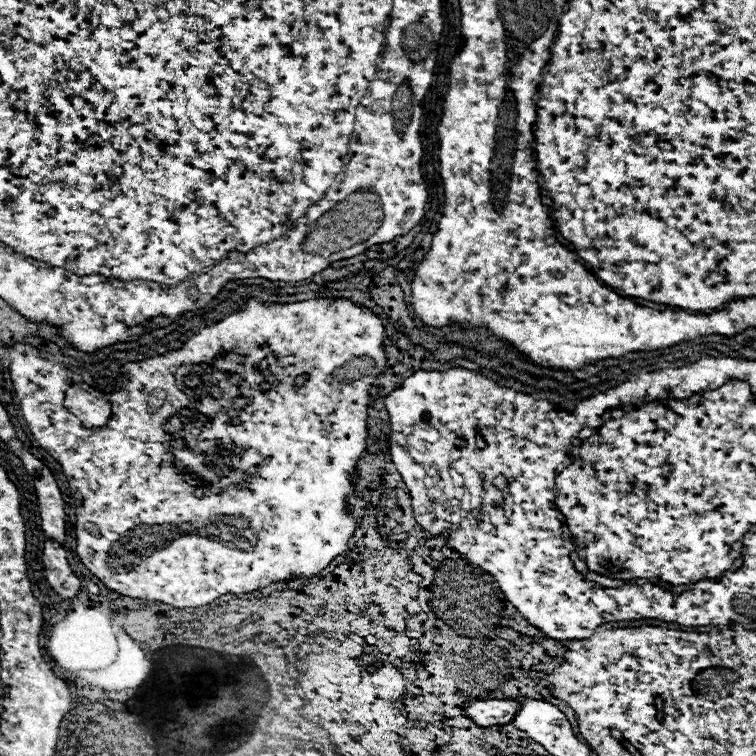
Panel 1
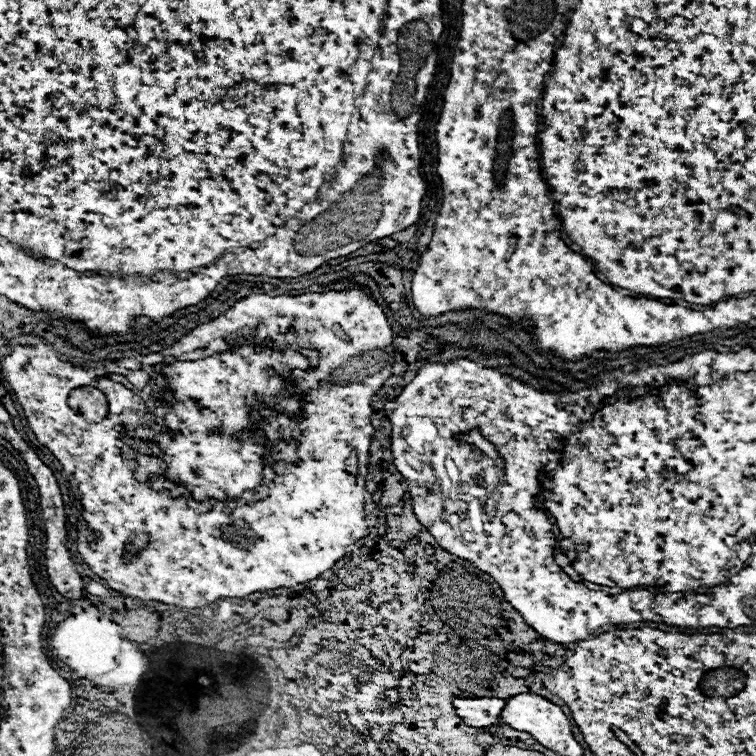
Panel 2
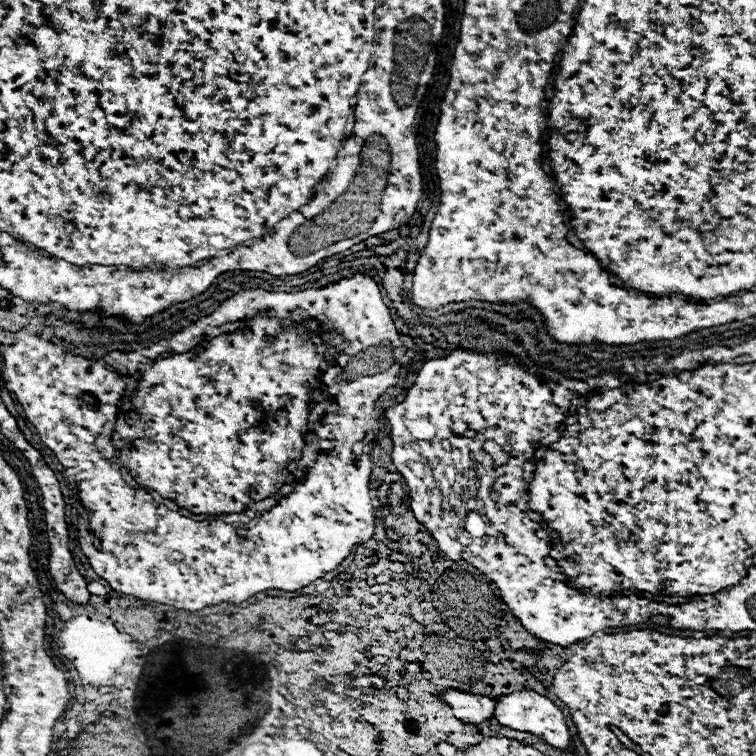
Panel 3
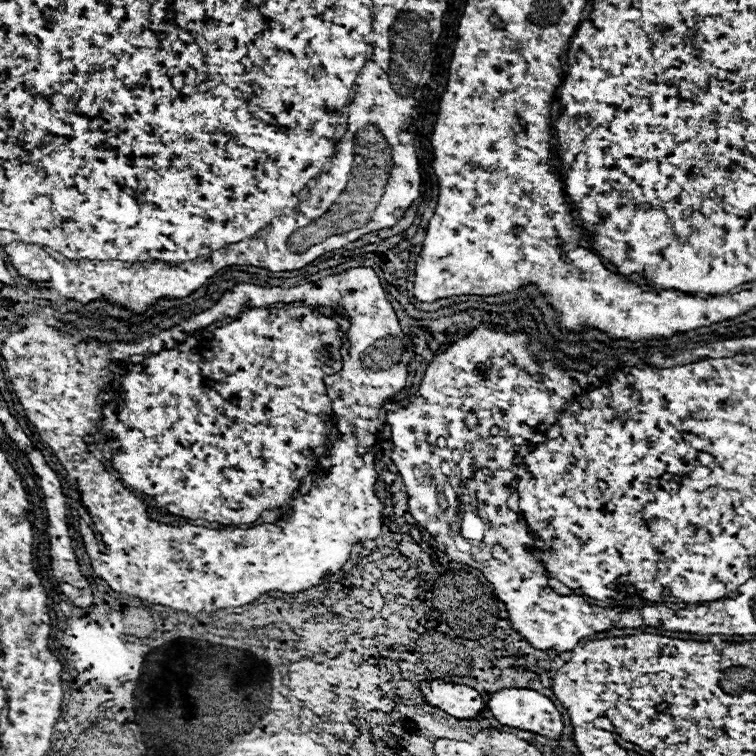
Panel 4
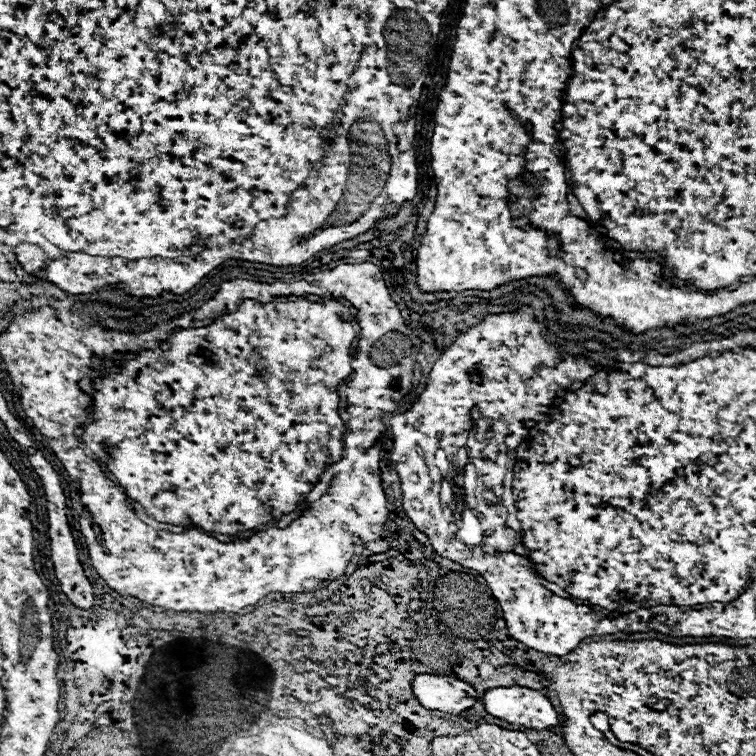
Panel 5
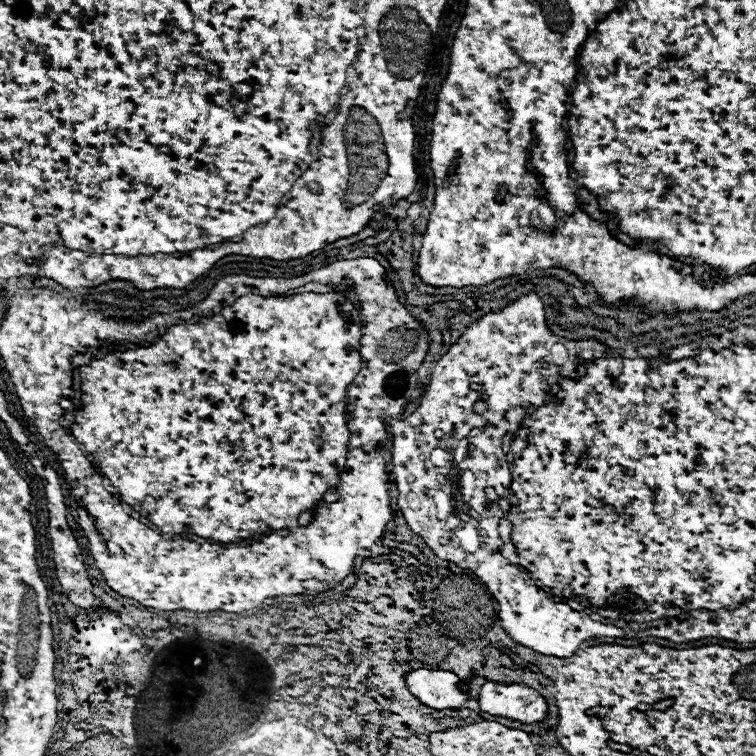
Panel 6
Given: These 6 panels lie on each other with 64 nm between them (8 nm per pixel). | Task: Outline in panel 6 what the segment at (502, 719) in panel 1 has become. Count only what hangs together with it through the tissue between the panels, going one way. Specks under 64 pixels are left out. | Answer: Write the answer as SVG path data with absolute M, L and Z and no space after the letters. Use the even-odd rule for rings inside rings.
M412 670L406 684L424 706L434 710L458 710L470 700L464 682L446 670Z

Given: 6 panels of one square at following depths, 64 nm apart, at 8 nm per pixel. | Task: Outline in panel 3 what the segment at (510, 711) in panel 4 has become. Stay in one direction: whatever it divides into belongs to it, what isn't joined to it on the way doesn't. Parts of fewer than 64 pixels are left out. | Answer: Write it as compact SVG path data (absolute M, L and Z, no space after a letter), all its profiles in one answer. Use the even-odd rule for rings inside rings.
M522 690L522 692L512 692L508 696L500 696L498 698L498 706L496 706L496 712L494 712L494 718L502 724L502 726L508 726L512 730L518 730L518 732L530 732L534 736L538 736L540 740L544 740L546 744L558 748L558 750L566 750L566 752L574 752L574 744L572 744L572 738L570 738L570 730L568 730L568 724L564 720L564 714L562 710L552 702L548 700L546 696L538 694L538 692L532 692L532 690Z

